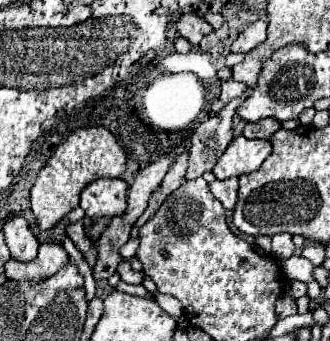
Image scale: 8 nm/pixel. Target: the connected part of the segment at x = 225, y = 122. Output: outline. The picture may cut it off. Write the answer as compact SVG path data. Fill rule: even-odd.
M242 95L240 99L230 101L224 109L212 115L208 121L200 123L192 133L192 147L190 147L190 167L186 171L186 179L202 177L202 173L212 171L218 157L224 153L228 143L234 139L232 135L232 117L236 107L248 97Z

